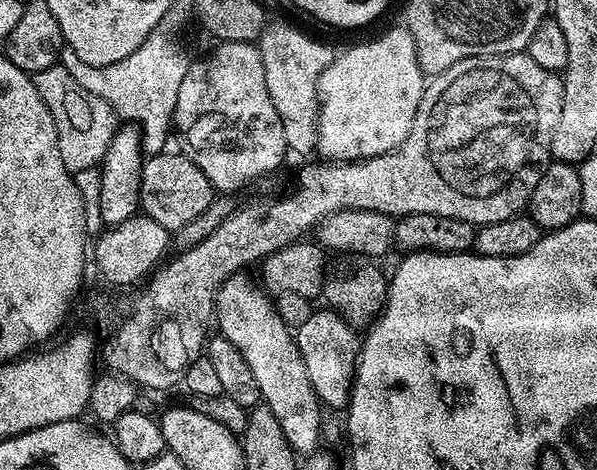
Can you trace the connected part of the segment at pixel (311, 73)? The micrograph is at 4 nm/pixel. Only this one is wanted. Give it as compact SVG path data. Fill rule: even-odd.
M265 23L264 31L260 33L258 41L260 57L262 58L262 70L266 74L266 90L270 90L270 102L274 102L274 110L278 110L278 118L282 118L282 134L286 138L286 146L289 153L316 152L316 123L320 113L318 94L318 82L320 76L326 70L326 66L334 59L331 52L320 40L291 28L288 24Z

